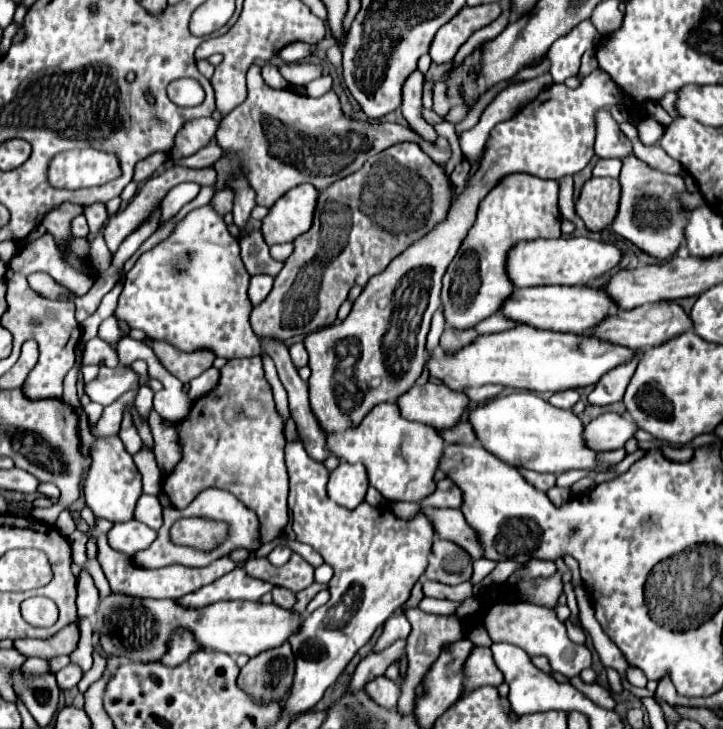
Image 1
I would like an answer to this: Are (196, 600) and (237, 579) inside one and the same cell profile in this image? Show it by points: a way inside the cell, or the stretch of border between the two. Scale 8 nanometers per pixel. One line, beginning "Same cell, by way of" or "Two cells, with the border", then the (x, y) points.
Same cell, by way of (217, 593), (232, 585)

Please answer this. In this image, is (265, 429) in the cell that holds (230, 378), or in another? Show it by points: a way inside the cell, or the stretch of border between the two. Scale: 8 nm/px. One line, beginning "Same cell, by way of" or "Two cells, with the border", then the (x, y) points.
Same cell, by way of (246, 405)

